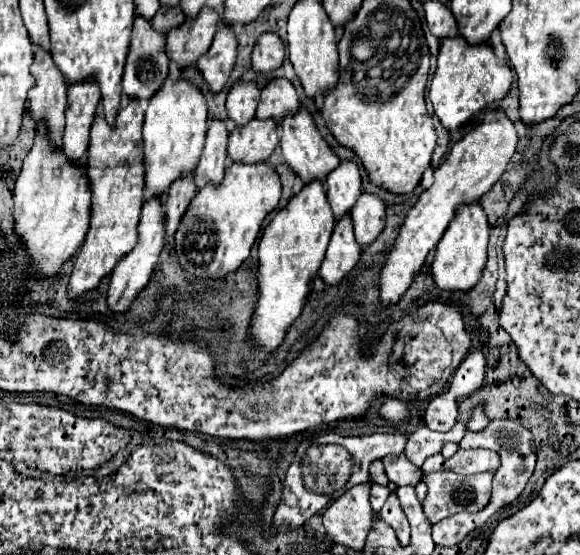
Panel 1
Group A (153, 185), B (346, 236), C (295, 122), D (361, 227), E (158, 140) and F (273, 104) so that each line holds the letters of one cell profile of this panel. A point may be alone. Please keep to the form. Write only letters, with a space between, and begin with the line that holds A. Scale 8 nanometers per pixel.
A E
B
C
D
F

